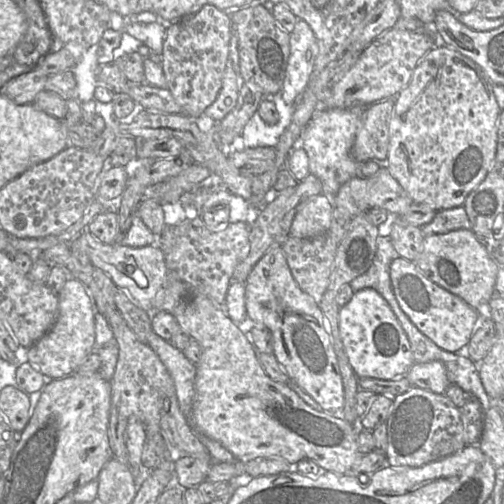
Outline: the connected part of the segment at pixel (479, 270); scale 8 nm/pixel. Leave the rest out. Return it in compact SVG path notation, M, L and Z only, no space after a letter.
M458 229L424 238L423 250L414 262L427 279L483 310L494 294L499 264L489 255L472 230Z

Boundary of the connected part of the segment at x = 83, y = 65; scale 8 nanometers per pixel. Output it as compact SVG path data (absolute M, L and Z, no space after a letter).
M67 43L64 47L76 59L71 69L77 83L77 99L85 103L94 99L94 91L98 85L97 73L101 65L97 61L97 45L84 48L77 43Z

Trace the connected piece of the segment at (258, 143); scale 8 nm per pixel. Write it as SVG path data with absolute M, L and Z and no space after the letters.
M256 111L241 135L245 148L275 147L289 123L289 120L283 120L276 125L269 125Z

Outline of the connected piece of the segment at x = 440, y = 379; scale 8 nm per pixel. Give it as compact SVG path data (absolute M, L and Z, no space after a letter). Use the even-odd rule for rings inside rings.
M441 361L414 363L406 377L412 386L436 394L444 394L450 384L446 367Z

